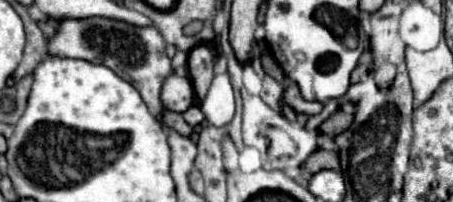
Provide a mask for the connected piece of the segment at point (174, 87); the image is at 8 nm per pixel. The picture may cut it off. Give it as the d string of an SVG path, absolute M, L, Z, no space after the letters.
M171 73L161 89L161 101L165 105L165 109L169 111L177 111L183 113L185 109L189 109L195 101L193 95L193 85L187 77L179 77L175 73Z

